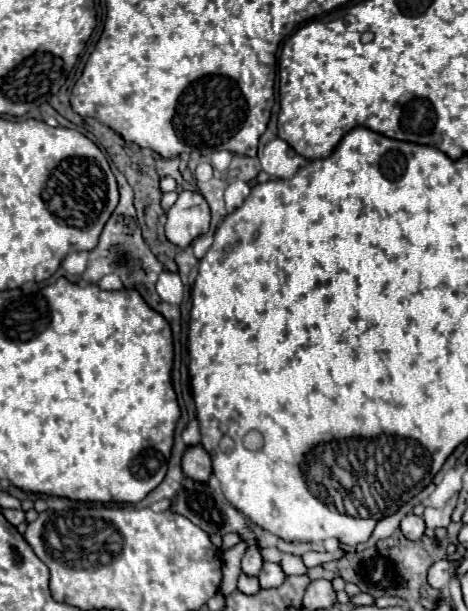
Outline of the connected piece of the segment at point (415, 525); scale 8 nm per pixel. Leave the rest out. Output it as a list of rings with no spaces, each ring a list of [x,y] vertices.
[[[408,514],[400,524],[400,530],[408,540],[420,540],[424,536],[424,528],[424,520],[414,514]]]

